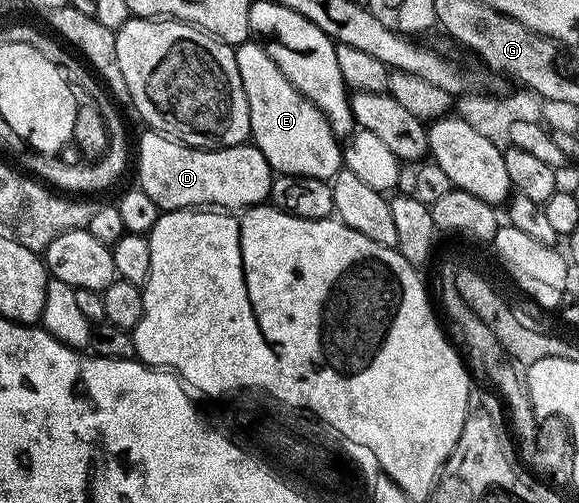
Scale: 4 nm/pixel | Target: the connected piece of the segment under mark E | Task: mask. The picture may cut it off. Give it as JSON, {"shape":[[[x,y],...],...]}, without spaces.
{"shape":[[[248,41],[238,44],[235,47],[235,56],[237,73],[241,73],[241,85],[249,101],[253,146],[262,153],[265,161],[269,161],[272,172],[297,177],[317,177],[328,181],[334,179],[336,173],[344,166],[343,147],[333,133],[333,129],[329,129],[329,121],[325,121],[321,112],[287,80],[285,73],[281,73],[281,69],[277,69],[269,53],[265,53],[265,49],[258,42]]]}

